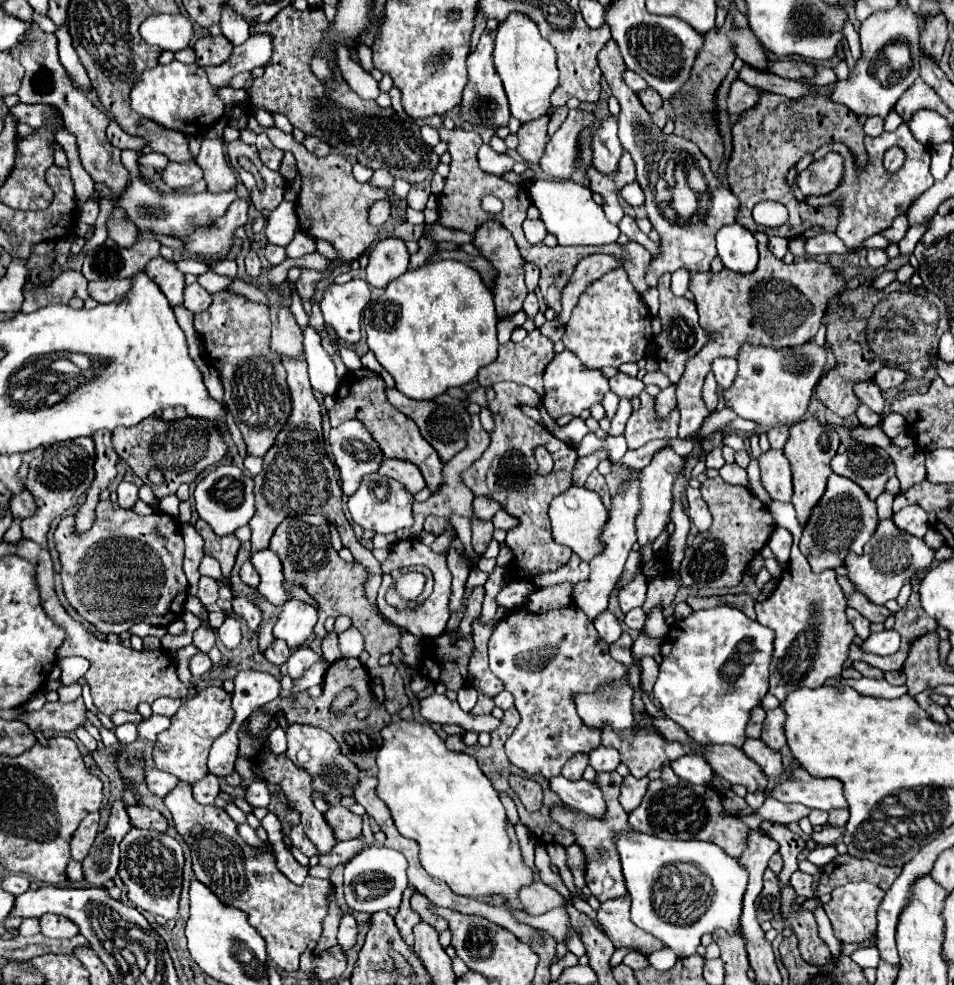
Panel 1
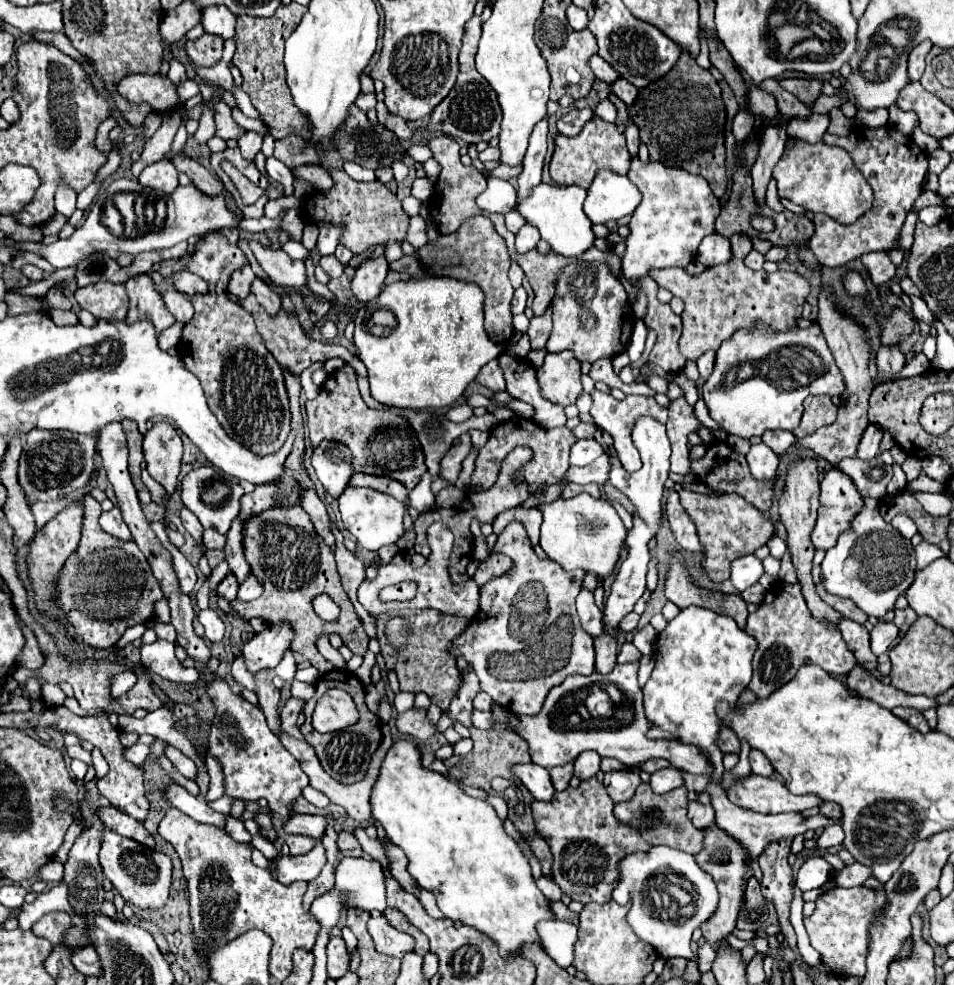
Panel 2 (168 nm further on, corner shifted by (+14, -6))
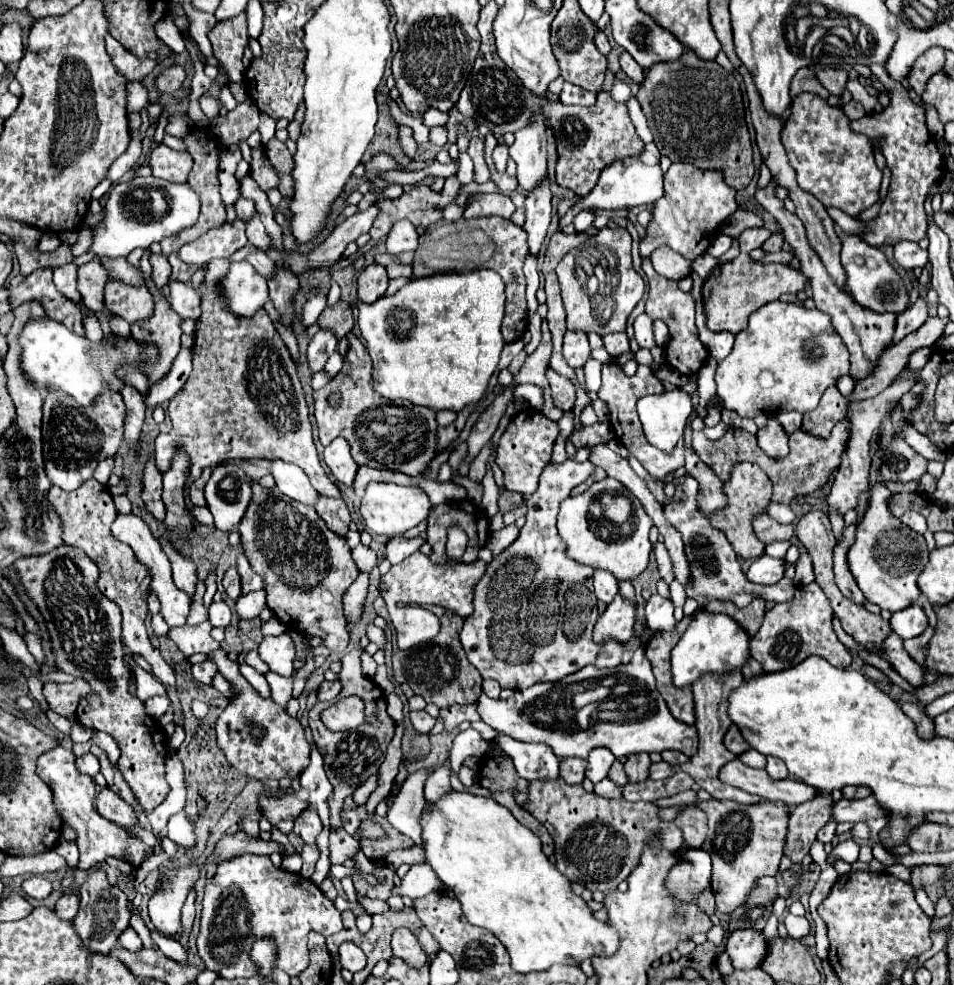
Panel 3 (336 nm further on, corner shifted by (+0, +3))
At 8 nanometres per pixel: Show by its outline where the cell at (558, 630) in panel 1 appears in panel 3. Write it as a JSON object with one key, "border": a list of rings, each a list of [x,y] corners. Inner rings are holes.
{"border":[[[568,459],[564,463],[548,463],[540,475],[538,489],[526,499],[526,523],[520,529],[518,539],[500,555],[492,557],[492,563],[486,565],[486,573],[474,585],[474,613],[464,619],[460,641],[466,657],[480,671],[480,675],[484,679],[496,679],[504,689],[516,691],[534,683],[560,681],[584,665],[592,665],[602,649],[602,643],[596,645],[592,641],[592,629],[598,619],[596,597],[590,589],[592,569],[566,557],[566,545],[562,545],[562,539],[556,531],[560,503],[576,485],[584,483],[594,469],[596,467],[590,461],[574,463]]]}

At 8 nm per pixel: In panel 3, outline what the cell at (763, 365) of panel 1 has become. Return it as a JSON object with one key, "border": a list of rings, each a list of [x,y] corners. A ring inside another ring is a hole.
{"border":[[[772,301],[760,307],[750,315],[750,325],[742,333],[736,335],[734,349],[726,359],[720,361],[716,369],[716,385],[718,395],[724,399],[724,407],[736,411],[740,417],[758,417],[760,411],[764,415],[784,413],[784,411],[800,411],[808,413],[812,411],[824,389],[834,385],[838,377],[846,375],[850,369],[848,361],[848,349],[842,343],[840,335],[832,327],[830,315],[818,311],[818,309],[806,309],[800,303],[782,303]]]}

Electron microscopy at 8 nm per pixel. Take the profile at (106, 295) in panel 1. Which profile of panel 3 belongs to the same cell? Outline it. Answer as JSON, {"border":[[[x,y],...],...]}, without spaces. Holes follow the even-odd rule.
{"border":[[[108,281],[104,299],[106,307],[130,325],[134,321],[144,321],[150,317],[150,313],[154,313],[154,301],[146,287],[128,287],[118,281]]]}

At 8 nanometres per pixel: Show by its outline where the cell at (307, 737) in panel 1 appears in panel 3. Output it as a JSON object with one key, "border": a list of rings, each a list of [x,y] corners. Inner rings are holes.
{"border":[[[324,681],[322,687],[318,689],[318,699],[336,699],[340,691],[342,691],[340,681]]]}

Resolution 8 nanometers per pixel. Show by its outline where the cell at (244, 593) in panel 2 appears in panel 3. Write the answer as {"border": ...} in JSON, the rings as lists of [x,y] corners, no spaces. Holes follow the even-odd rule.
{"border":[[[264,589],[248,593],[248,595],[240,595],[236,599],[236,615],[240,621],[250,621],[250,619],[258,617],[264,607],[266,607]]]}

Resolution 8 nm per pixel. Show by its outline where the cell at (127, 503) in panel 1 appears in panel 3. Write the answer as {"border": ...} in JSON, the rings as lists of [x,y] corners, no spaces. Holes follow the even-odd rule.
{"border":[[[130,513],[130,515],[118,515],[116,521],[114,521],[114,525],[112,525],[112,535],[114,535],[118,541],[130,545],[130,547],[134,549],[134,555],[138,555],[138,561],[142,561],[142,565],[146,565],[146,567],[150,569],[150,589],[158,595],[158,599],[160,599],[160,603],[162,603],[160,613],[162,613],[164,621],[170,625],[170,629],[172,629],[172,627],[182,627],[182,625],[186,623],[186,617],[188,617],[192,599],[190,599],[186,593],[182,593],[182,591],[174,585],[170,561],[168,561],[164,549],[160,547],[160,543],[156,541],[156,537],[154,537],[154,535],[150,533],[150,529],[146,527],[146,523],[144,523],[140,517],[132,515],[132,513]]]}

